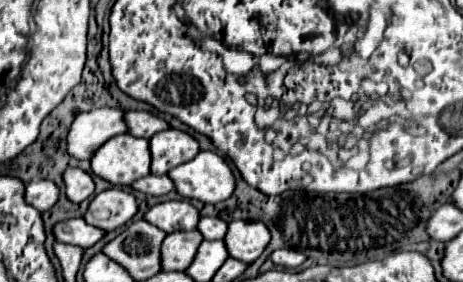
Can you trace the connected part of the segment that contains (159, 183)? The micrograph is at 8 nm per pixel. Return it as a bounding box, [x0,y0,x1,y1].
[132,174,174,196]

